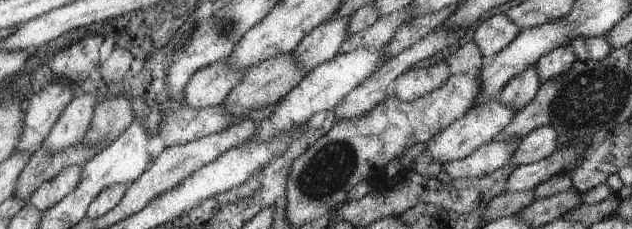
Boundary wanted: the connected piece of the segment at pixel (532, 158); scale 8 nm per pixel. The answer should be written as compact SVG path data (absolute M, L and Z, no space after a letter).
M541 126L532 131L518 143L513 155L508 159L508 164L516 168L549 157L555 150L560 149L557 144L558 136L558 132L549 126Z

